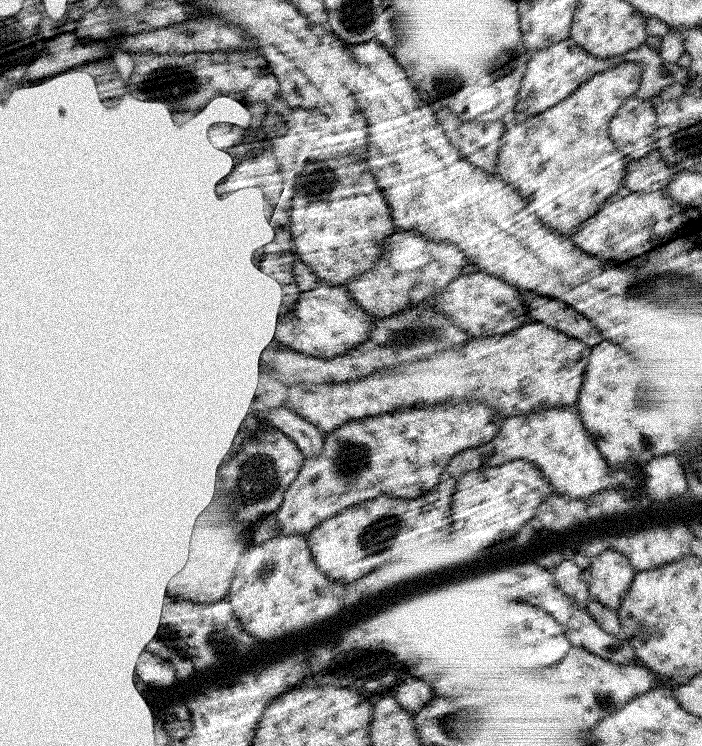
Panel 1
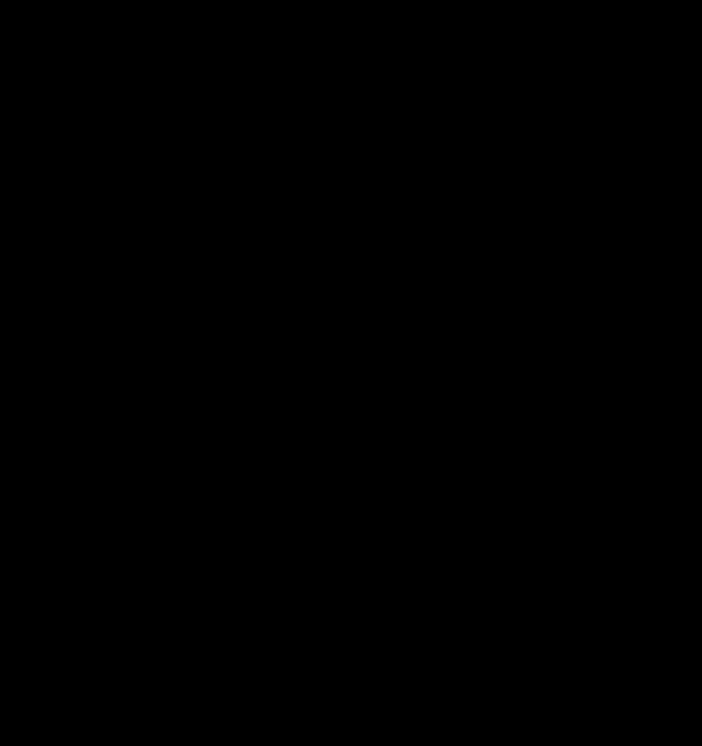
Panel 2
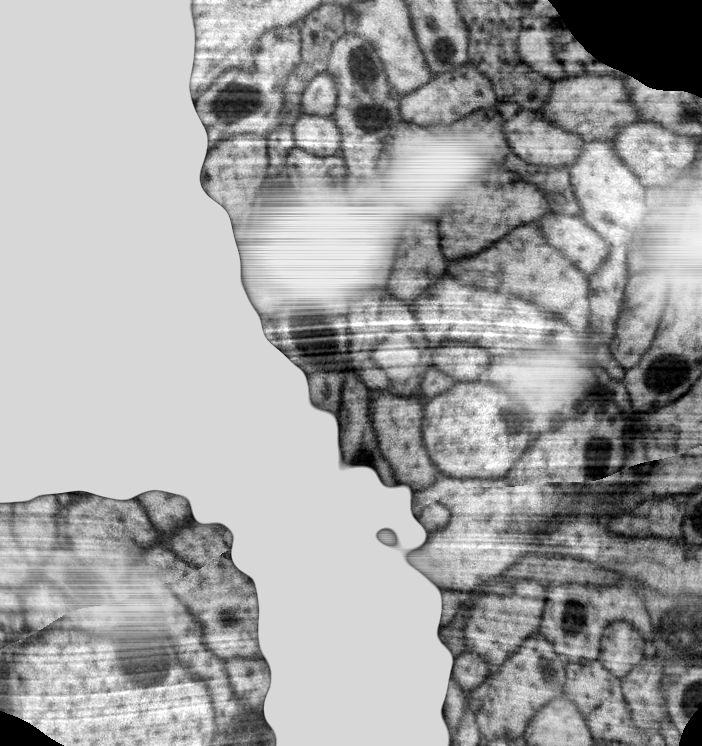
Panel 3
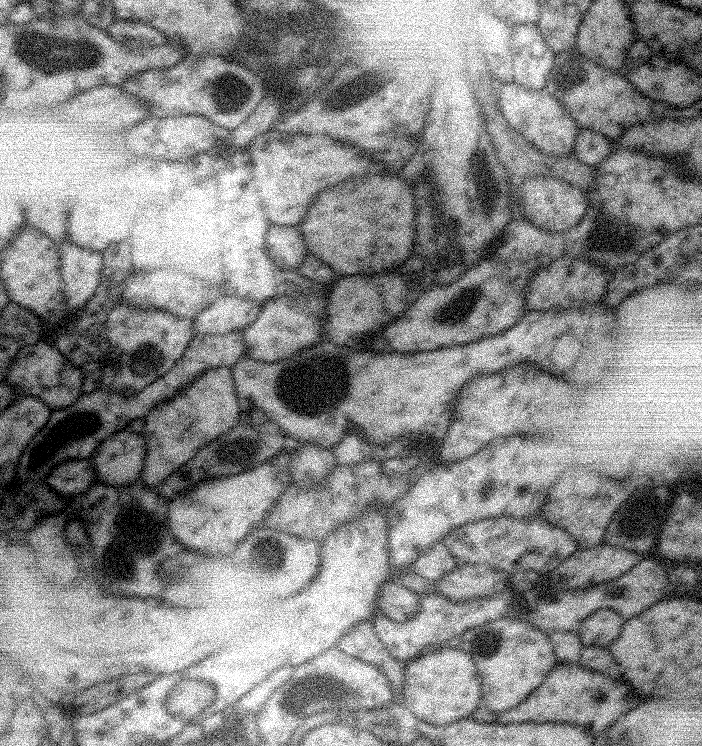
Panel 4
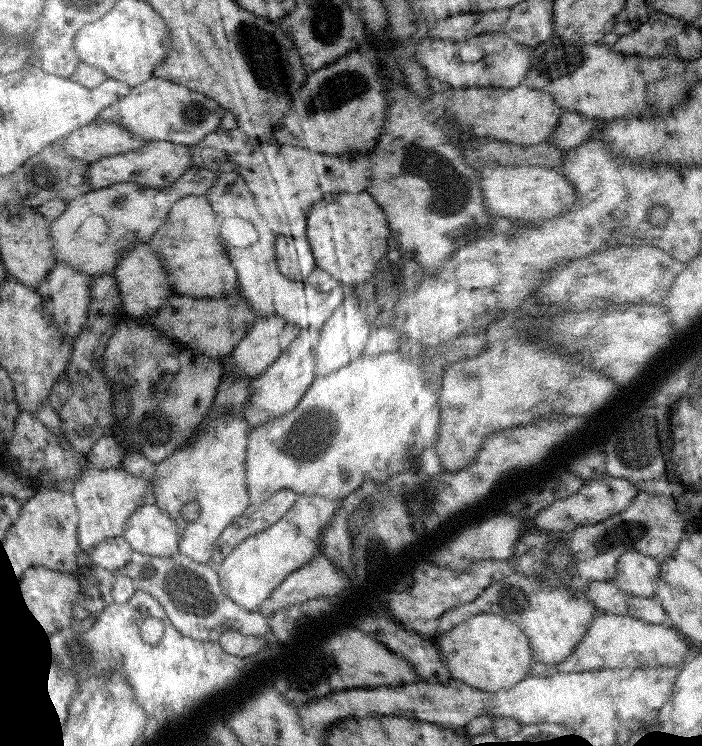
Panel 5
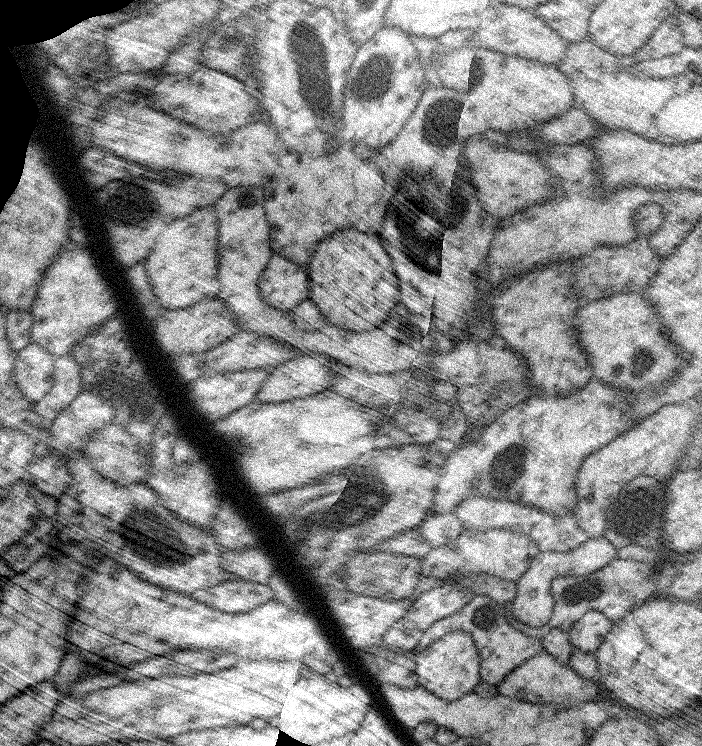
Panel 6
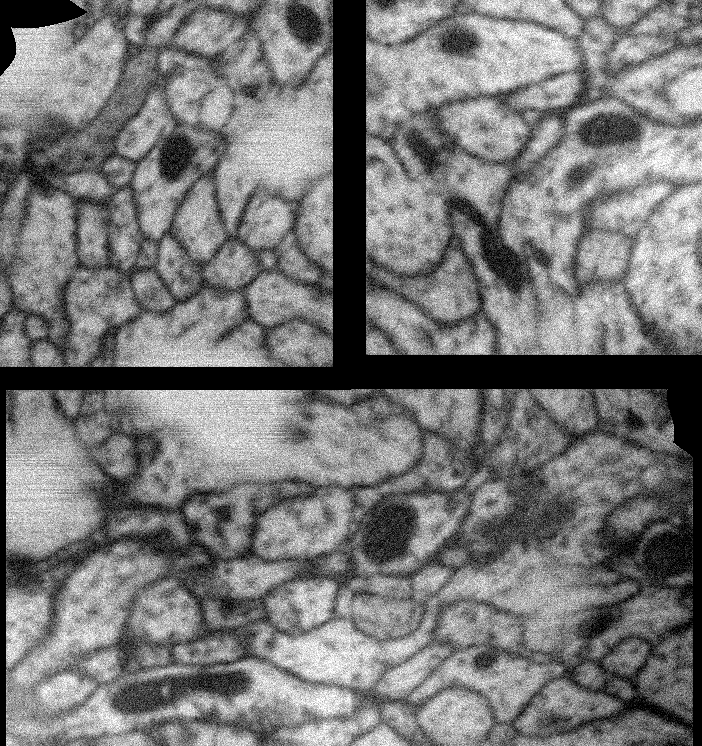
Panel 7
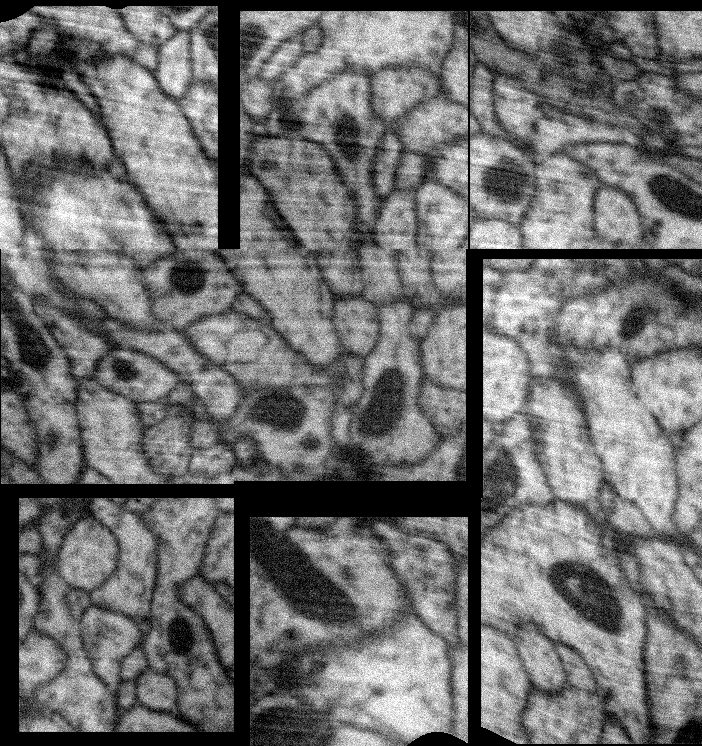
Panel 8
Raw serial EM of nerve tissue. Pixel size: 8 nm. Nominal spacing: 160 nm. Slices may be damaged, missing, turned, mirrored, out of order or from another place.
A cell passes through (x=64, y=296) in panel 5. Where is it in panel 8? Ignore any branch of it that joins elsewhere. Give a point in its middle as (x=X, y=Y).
(x=431, y=124)

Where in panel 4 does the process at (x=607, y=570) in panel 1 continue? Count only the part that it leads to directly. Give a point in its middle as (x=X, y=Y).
(x=601, y=629)

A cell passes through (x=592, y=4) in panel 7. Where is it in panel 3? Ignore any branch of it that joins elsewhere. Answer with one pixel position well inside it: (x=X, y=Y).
(x=597, y=695)

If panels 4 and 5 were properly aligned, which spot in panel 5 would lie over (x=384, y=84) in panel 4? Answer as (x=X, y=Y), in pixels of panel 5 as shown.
(x=321, y=109)

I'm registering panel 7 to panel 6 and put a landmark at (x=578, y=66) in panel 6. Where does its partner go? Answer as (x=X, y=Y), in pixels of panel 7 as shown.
(x=585, y=36)

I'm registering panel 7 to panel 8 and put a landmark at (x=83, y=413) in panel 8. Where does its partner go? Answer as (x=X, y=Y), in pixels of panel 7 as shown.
(x=325, y=671)

